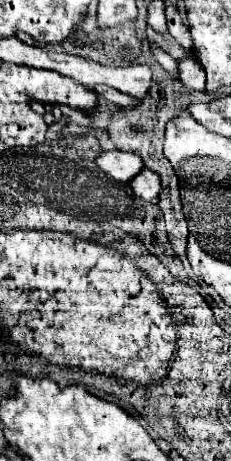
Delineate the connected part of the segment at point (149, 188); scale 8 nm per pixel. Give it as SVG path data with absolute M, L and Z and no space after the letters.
M141 169L141 173L137 173L137 177L133 177L131 181L131 189L135 197L143 201L153 201L157 199L157 193L161 189L161 181L157 181L157 175L153 171Z

